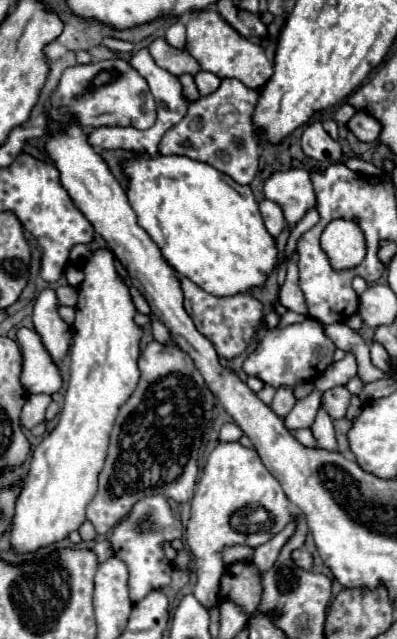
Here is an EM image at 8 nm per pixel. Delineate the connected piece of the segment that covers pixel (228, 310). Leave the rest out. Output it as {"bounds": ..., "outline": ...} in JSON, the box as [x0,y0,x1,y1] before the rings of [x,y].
{"bounds":[180,277,264,359],"outline":[[[180,277],[182,293],[184,293],[184,307],[190,313],[196,329],[206,335],[206,339],[214,345],[216,353],[220,359],[234,359],[242,355],[252,341],[262,317],[264,317],[264,307],[262,303],[252,297],[250,293],[238,293],[230,297],[216,297],[200,289],[196,283],[192,283],[188,277]]]}

